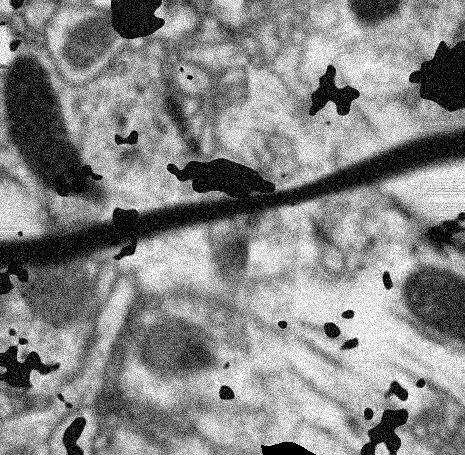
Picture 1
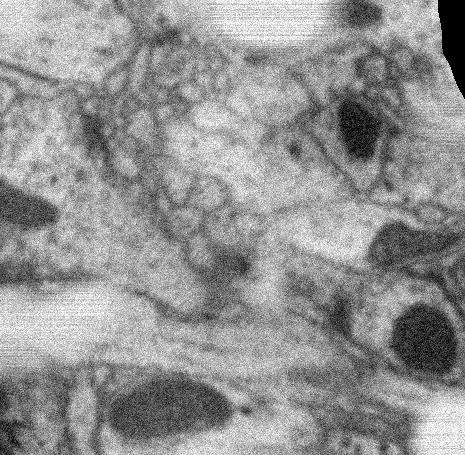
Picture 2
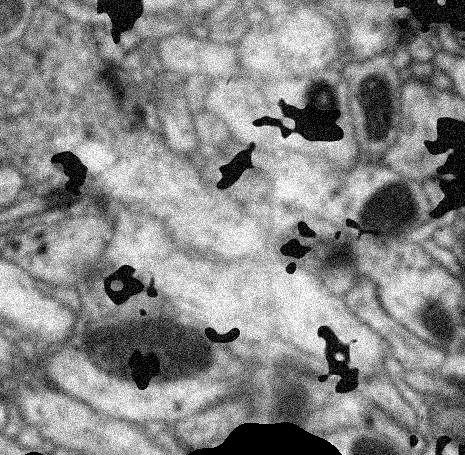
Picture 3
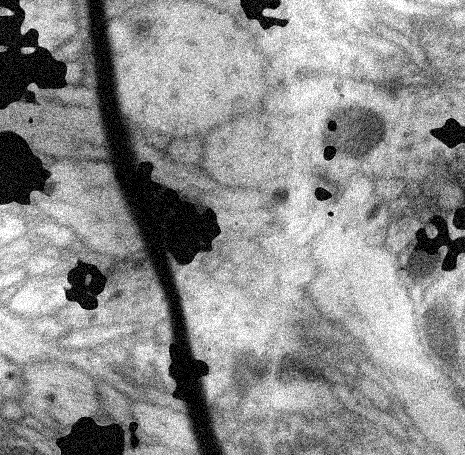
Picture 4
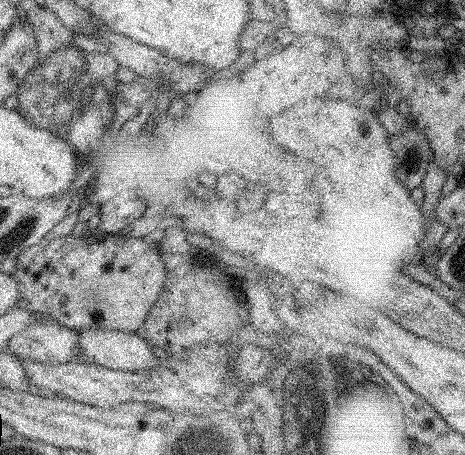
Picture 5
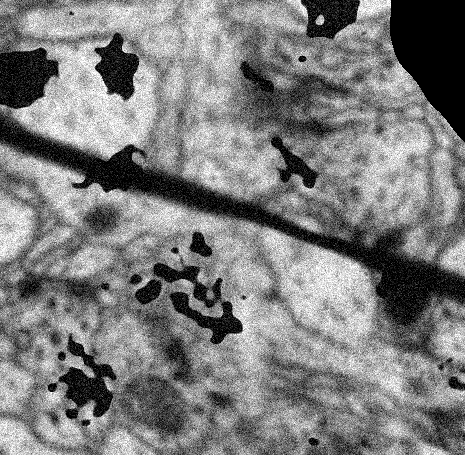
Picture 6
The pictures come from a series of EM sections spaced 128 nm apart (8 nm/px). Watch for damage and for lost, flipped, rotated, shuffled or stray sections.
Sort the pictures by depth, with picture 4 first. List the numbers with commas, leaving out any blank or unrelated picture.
4, 6, 5, 3, 2, 1

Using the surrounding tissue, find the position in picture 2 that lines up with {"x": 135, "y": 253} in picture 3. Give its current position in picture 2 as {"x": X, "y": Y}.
{"x": 124, "y": 327}

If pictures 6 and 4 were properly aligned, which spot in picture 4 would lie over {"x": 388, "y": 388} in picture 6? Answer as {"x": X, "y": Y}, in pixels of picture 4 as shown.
{"x": 422, "y": 400}

